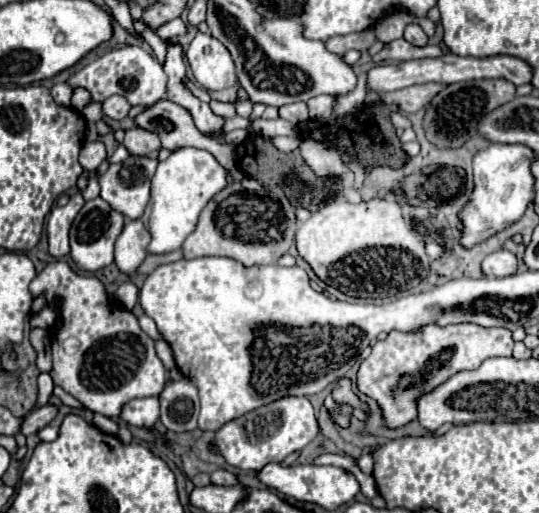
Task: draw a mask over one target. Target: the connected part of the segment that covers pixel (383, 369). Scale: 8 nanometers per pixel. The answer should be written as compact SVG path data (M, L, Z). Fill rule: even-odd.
M474 323L448 327L428 325L418 333L392 331L384 341L378 341L368 359L362 361L358 371L358 389L380 403L388 427L402 427L416 419L418 395L432 391L458 371L478 369L484 359L500 355L510 357L512 349L512 331L492 331Z

